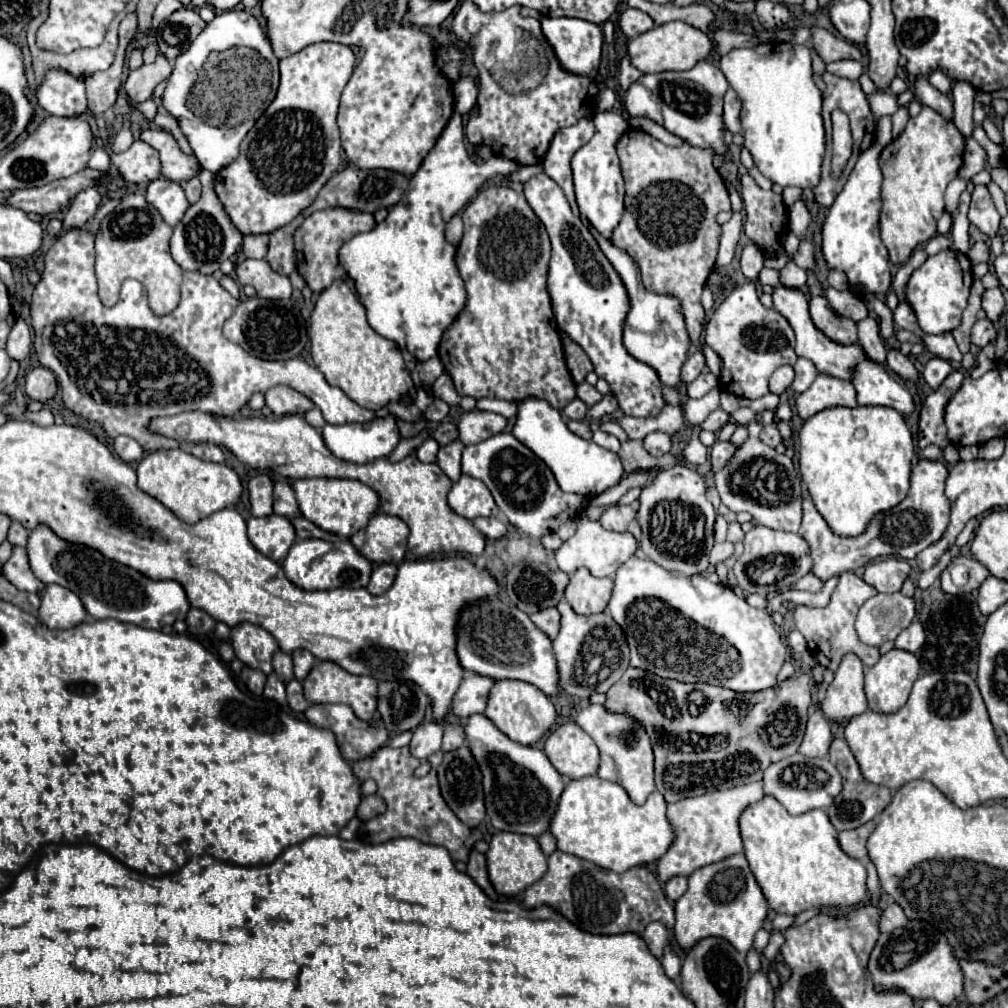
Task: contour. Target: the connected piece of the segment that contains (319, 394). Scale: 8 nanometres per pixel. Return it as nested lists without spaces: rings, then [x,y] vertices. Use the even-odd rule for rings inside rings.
[[[71,228],[67,230],[63,236],[59,236],[55,240],[55,244],[49,248],[47,256],[45,256],[45,270],[41,274],[41,282],[35,286],[35,292],[33,292],[33,300],[31,300],[31,324],[33,324],[33,330],[35,330],[35,352],[37,352],[37,358],[41,362],[41,366],[49,368],[51,372],[55,372],[59,384],[61,384],[61,392],[63,392],[63,402],[69,410],[73,410],[75,414],[87,418],[89,422],[97,422],[105,428],[105,432],[111,436],[111,438],[117,438],[121,434],[127,434],[127,436],[133,436],[147,452],[155,452],[155,450],[167,450],[167,448],[177,448],[179,442],[173,440],[173,438],[167,438],[167,436],[161,436],[157,432],[153,432],[149,428],[149,422],[157,416],[175,416],[175,414],[181,414],[181,412],[189,412],[189,410],[199,410],[199,412],[205,412],[205,414],[215,414],[215,416],[223,416],[223,418],[233,418],[243,406],[247,406],[249,398],[255,394],[255,392],[267,392],[269,388],[273,386],[291,386],[293,390],[305,394],[307,398],[311,398],[315,402],[317,408],[321,408],[323,412],[323,418],[329,422],[329,424],[345,424],[345,422],[367,422],[367,420],[373,420],[375,418],[375,412],[373,410],[367,410],[359,404],[355,404],[351,398],[347,398],[347,394],[337,388],[337,386],[331,386],[325,376],[309,366],[305,360],[299,360],[299,358],[293,358],[293,360],[285,360],[285,362],[269,362],[269,360],[261,360],[261,358],[255,358],[251,356],[249,352],[245,352],[241,346],[229,342],[223,334],[221,334],[221,328],[225,324],[225,320],[235,312],[237,308],[237,300],[213,278],[213,276],[205,276],[205,274],[199,274],[199,272],[185,272],[183,274],[183,284],[181,284],[181,302],[179,306],[165,314],[165,316],[157,316],[149,304],[147,304],[147,292],[145,292],[145,286],[139,282],[139,280],[125,280],[123,288],[121,288],[121,298],[119,302],[113,306],[113,308],[107,308],[101,304],[99,296],[97,296],[97,280],[95,280],[95,270],[93,270],[93,264],[95,264],[95,234],[91,234],[87,228]]]

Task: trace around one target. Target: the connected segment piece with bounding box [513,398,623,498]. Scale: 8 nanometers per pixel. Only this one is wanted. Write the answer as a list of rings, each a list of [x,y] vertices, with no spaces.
[[[529,398],[529,400],[519,402],[517,406],[519,406],[519,414],[513,426],[513,436],[517,436],[517,440],[521,440],[529,450],[533,450],[551,468],[563,492],[573,492],[573,494],[591,498],[619,484],[619,480],[623,478],[623,464],[619,460],[619,454],[609,452],[593,444],[591,440],[583,440],[575,436],[567,428],[565,418],[561,418],[559,410],[551,408],[545,400]]]

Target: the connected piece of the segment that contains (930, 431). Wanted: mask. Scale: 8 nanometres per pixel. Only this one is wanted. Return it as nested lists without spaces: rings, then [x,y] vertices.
[[[953,370],[943,384],[925,398],[919,412],[919,440],[927,440],[927,444],[937,444],[939,448],[947,446],[945,440],[945,424],[943,424],[943,408],[945,400],[953,396],[953,392],[961,386],[965,374],[961,370]]]

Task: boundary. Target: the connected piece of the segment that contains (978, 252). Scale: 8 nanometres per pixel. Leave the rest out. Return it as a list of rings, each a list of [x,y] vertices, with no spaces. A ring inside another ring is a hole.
[[[979,240],[979,242],[975,242],[975,244],[971,246],[971,250],[967,252],[967,256],[969,256],[971,264],[979,264],[979,262],[989,262],[989,258],[991,258],[991,250],[989,250],[987,242]]]

